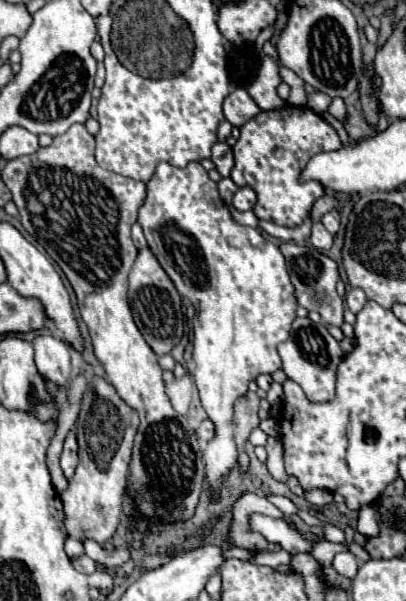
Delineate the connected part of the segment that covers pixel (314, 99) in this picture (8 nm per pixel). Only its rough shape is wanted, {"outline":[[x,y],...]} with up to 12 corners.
{"outline":[[322,92],[308,94],[306,106],[320,114],[332,102]]}

